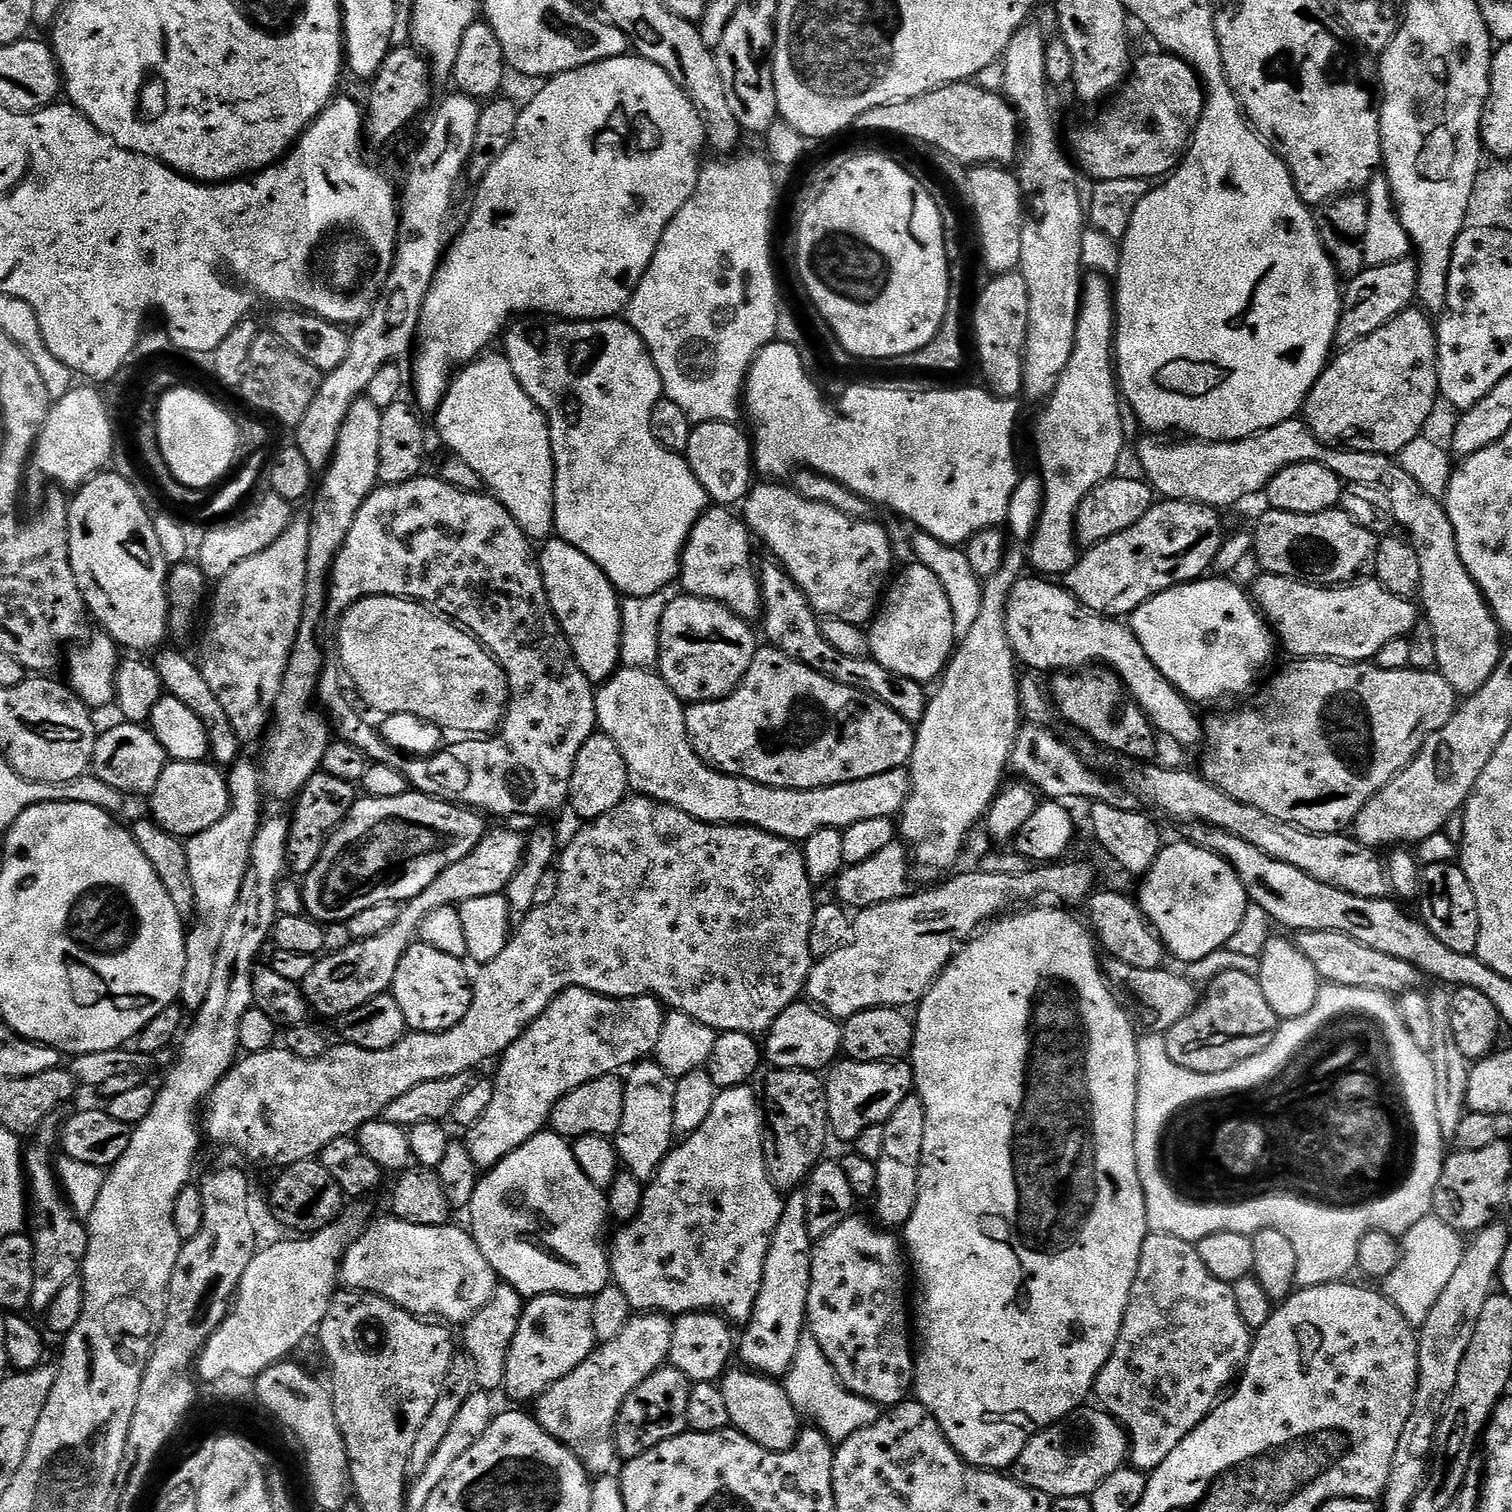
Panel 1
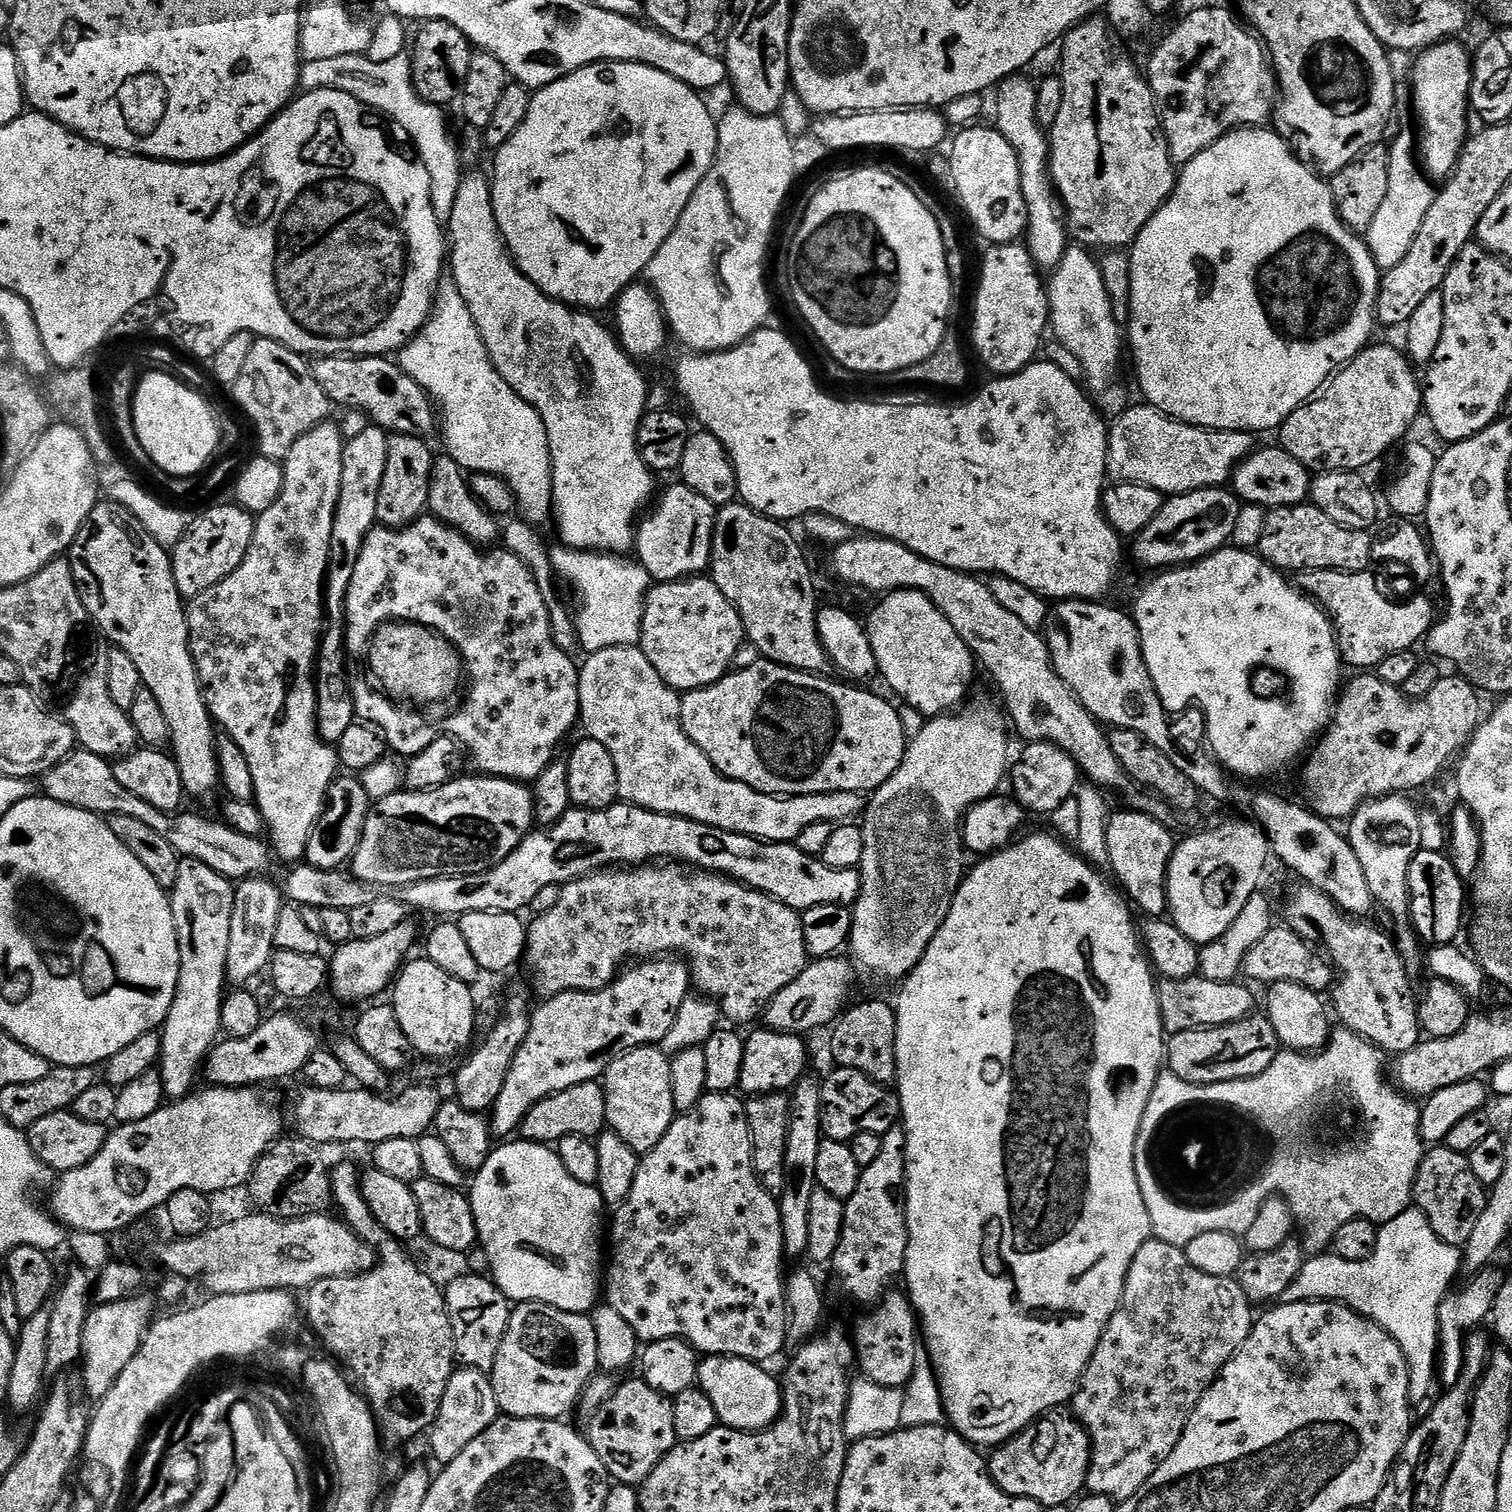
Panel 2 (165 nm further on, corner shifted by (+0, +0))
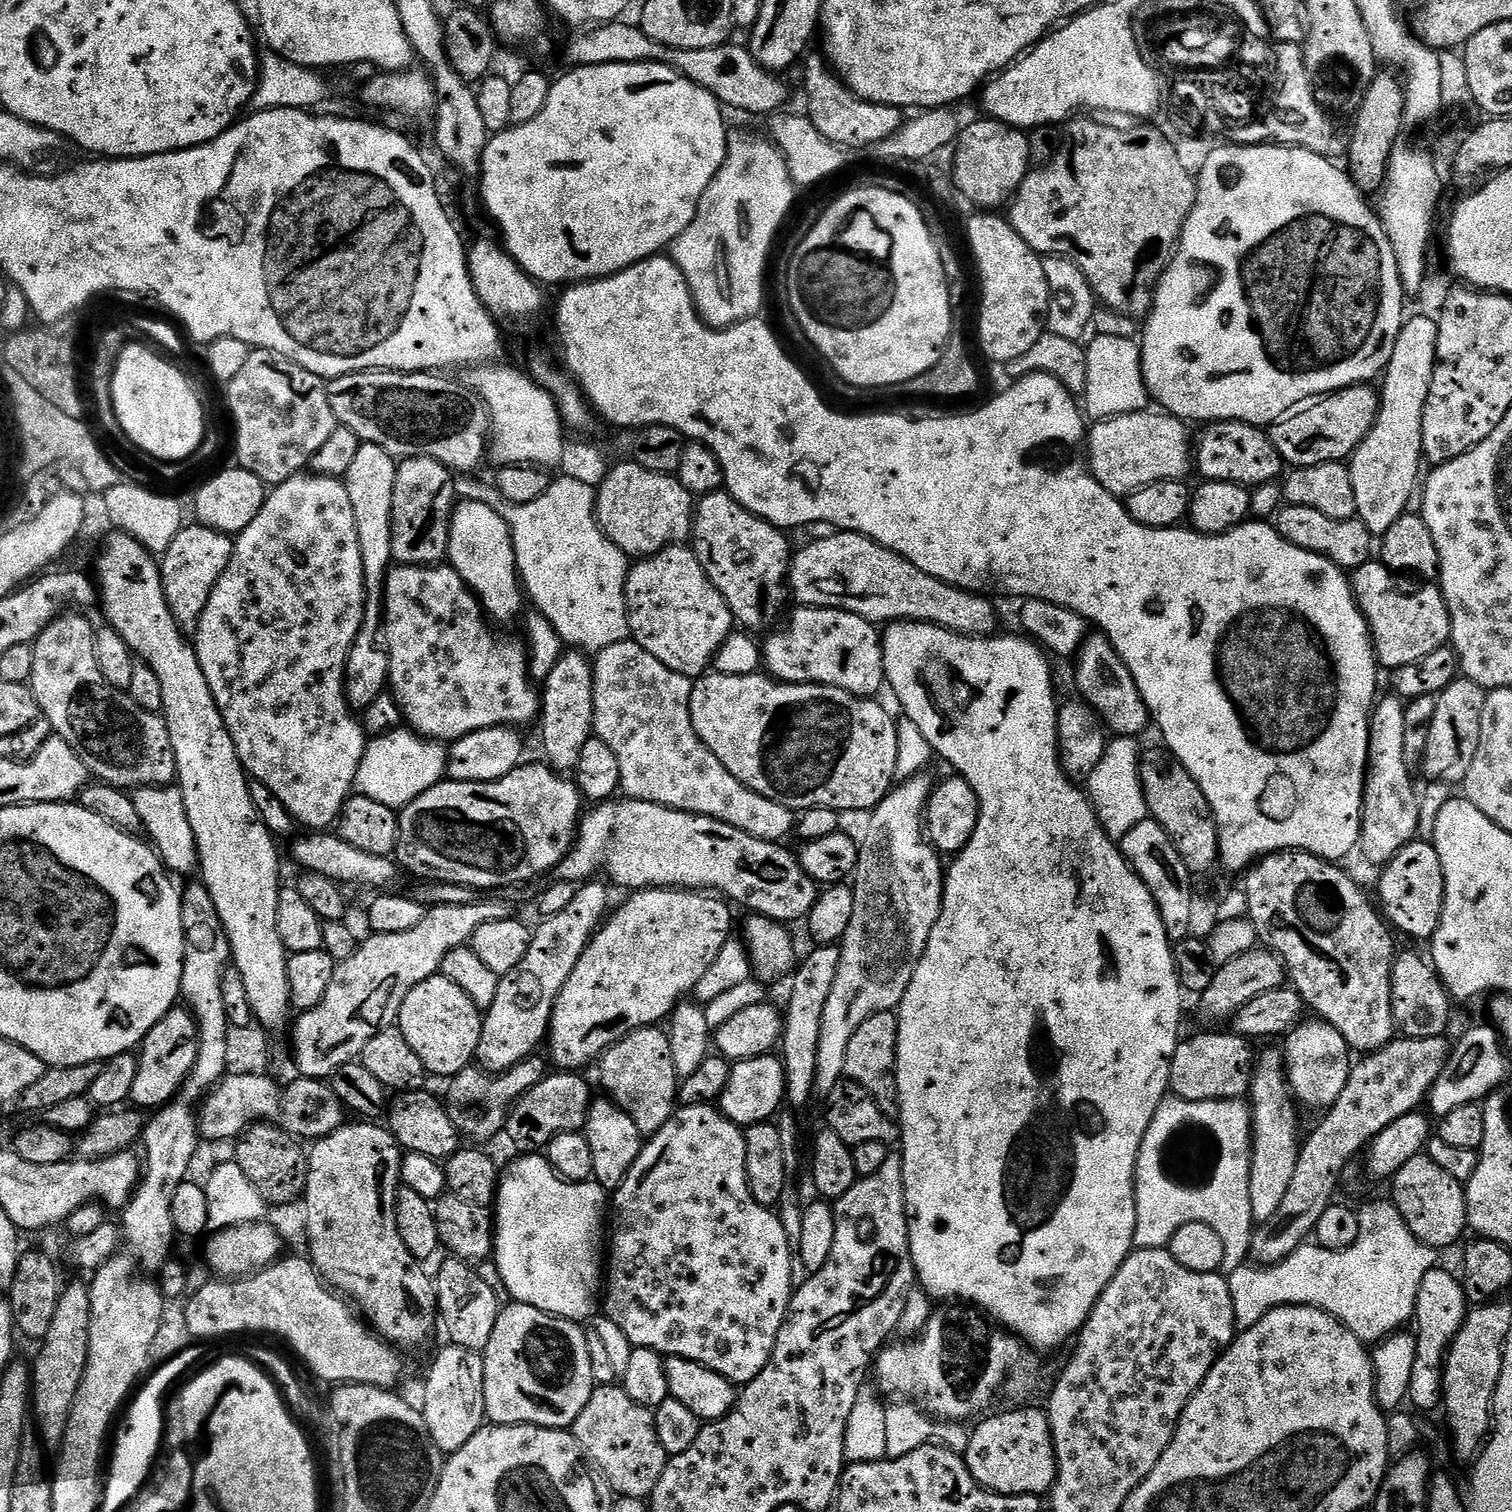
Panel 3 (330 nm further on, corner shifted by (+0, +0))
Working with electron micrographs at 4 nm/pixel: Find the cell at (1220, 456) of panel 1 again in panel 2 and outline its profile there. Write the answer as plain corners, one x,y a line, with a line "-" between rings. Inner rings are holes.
1147,403
1129,406
1120,417
1111,421
1108,430
1108,470
1113,481
1125,484
1141,484
1163,492
1165,497
1181,496
1183,492
1193,492
1203,488
1218,488
1227,485
1236,467
1257,447
1257,437
1250,432
1234,430
1214,430
1199,428
1193,424
1183,424
1172,420
1164,412

